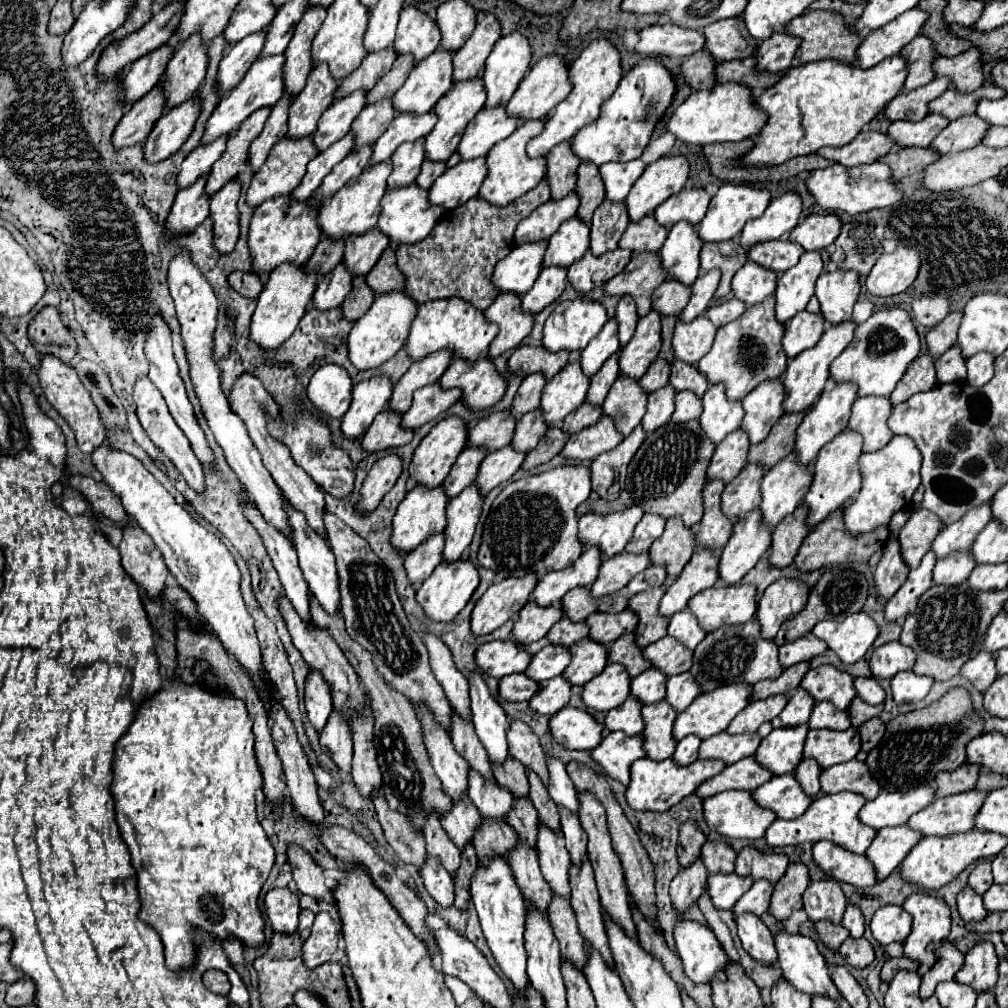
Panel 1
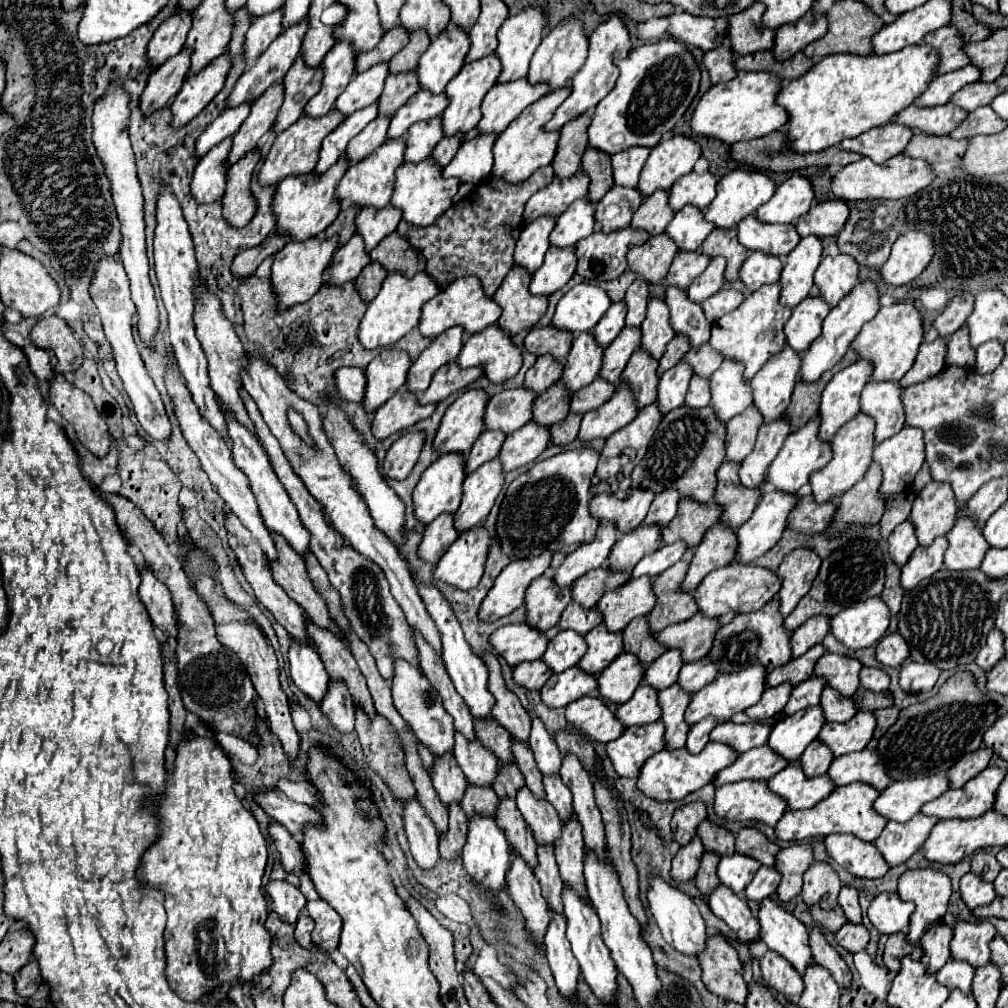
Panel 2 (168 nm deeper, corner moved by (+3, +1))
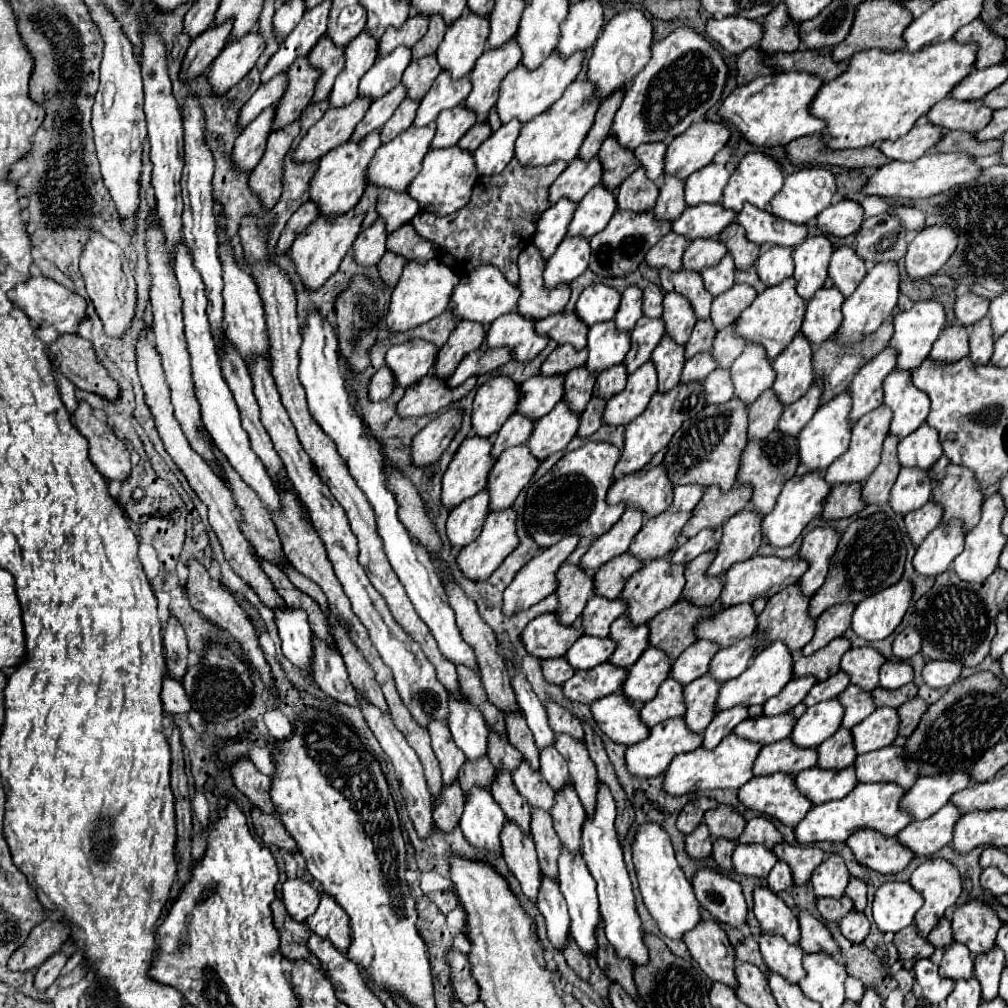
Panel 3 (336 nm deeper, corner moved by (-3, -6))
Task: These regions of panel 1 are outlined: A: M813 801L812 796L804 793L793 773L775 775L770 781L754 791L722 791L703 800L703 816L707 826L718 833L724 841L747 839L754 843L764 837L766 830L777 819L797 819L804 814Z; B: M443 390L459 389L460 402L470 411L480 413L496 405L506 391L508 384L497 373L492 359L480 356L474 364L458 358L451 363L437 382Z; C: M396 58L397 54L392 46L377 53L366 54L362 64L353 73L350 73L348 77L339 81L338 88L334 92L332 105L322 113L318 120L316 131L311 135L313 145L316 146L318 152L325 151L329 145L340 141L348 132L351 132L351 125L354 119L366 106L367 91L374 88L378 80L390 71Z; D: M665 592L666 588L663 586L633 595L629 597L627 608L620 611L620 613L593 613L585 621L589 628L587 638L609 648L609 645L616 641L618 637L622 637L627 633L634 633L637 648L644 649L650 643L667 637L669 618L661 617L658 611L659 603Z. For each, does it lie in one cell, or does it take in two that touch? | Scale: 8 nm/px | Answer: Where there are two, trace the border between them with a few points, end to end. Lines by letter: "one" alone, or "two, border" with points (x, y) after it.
A: two, border (751, 792), (751, 796), (762, 807), (771, 810), (776, 818)
B: one
C: two, border (366, 91), (361, 89), (355, 90), (333, 102)
D: two, border (627, 607), (634, 613), (637, 619), (633, 632)

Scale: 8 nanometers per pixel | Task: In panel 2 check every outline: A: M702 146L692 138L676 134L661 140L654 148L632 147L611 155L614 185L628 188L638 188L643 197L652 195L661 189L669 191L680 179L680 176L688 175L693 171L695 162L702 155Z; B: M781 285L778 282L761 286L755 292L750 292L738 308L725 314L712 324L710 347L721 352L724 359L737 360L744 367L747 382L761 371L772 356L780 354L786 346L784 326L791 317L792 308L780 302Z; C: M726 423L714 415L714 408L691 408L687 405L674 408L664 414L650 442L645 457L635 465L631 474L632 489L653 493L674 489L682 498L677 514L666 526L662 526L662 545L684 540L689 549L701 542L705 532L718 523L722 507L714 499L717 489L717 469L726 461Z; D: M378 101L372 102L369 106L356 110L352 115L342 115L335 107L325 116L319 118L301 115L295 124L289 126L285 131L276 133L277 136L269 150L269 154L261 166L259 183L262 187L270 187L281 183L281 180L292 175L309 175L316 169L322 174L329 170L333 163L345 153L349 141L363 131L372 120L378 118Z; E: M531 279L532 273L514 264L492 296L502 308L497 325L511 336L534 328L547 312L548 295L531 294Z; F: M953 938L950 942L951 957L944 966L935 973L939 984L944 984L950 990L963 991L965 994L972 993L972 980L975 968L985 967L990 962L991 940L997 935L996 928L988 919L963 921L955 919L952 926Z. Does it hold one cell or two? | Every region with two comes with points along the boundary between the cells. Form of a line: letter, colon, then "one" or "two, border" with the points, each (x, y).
A: two, border (651, 148), (640, 171), (636, 186)
B: one
C: two, border (682, 497), (687, 495), (701, 503), (712, 500)
D: two, border (345, 117), (322, 140), (315, 168)
E: one
F: two, border (951, 957), (964, 959), (974, 968)

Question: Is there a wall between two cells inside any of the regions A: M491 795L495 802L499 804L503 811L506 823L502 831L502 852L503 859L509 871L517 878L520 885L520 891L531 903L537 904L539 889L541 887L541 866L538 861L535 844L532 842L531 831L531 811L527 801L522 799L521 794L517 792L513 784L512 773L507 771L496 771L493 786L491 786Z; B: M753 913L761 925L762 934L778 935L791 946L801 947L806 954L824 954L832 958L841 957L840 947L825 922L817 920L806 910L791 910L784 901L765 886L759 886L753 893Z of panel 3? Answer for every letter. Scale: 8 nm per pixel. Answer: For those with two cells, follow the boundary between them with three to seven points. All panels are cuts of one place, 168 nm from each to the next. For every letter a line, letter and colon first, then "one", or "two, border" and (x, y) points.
A: two, border (506, 822), (512, 822), (524, 833), (529, 834)
B: two, border (796, 912), (800, 932), (799, 945)

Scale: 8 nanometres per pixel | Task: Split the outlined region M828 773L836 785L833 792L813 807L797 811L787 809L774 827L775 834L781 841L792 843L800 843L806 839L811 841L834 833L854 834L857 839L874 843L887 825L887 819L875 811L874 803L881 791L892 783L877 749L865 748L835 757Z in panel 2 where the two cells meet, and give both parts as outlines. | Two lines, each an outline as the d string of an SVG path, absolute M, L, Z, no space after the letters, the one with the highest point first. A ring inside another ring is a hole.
M865 748L861 751L835 757L828 773L836 786L862 782L883 791L892 783L877 749Z
M862 782L836 786L827 798L817 802L813 807L797 811L787 809L774 827L775 834L781 841L792 843L800 843L806 839L811 841L834 833L854 834L857 839L874 843L887 825L887 819L876 812L874 807L875 800L880 794L880 790Z

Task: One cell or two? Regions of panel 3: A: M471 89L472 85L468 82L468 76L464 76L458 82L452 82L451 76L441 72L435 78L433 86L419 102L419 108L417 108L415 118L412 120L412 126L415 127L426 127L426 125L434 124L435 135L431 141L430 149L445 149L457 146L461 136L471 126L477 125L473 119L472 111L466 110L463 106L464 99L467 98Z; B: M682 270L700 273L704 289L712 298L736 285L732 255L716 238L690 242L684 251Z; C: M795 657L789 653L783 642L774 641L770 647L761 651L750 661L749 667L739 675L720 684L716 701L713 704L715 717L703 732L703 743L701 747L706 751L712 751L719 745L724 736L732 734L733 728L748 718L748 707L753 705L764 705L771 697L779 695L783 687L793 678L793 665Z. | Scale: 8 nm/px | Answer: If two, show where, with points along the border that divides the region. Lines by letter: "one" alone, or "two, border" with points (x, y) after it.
A: two, border (462, 105), (459, 103), (456, 106), (443, 110), (433, 123)
B: two, border (727, 251), (714, 266), (706, 267), (700, 274)
C: two, border (747, 707), (736, 705), (729, 709), (721, 710), (716, 714)

